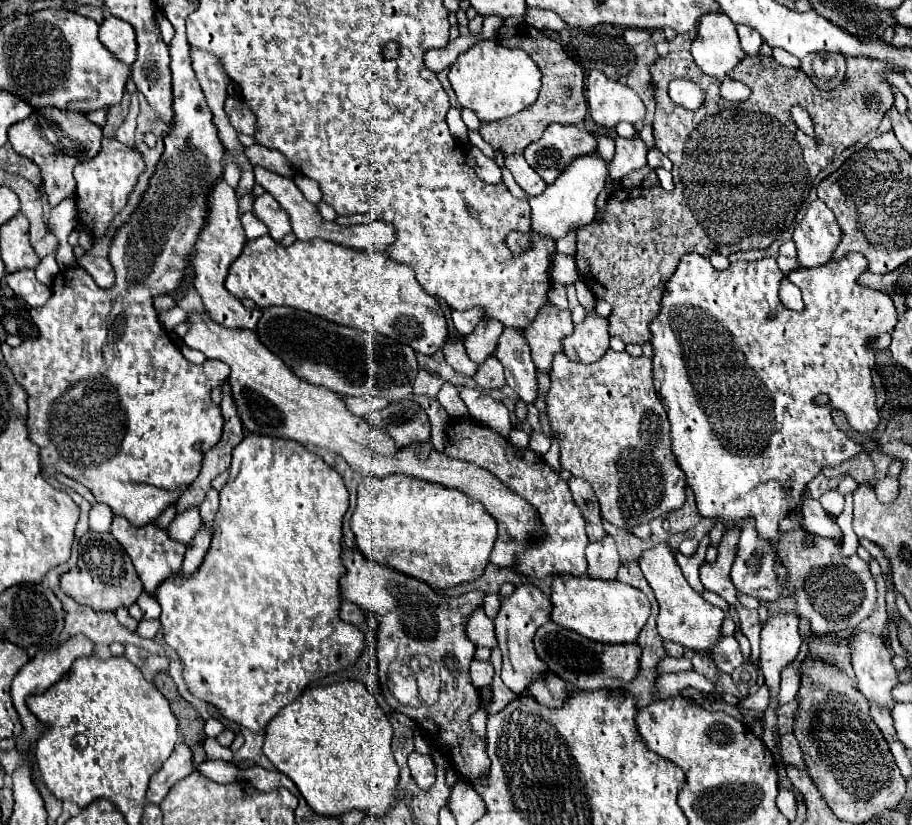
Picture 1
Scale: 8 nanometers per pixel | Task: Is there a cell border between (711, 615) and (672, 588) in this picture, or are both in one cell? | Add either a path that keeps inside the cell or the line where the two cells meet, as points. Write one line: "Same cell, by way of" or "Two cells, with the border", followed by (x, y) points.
Same cell, by way of (686, 608)

